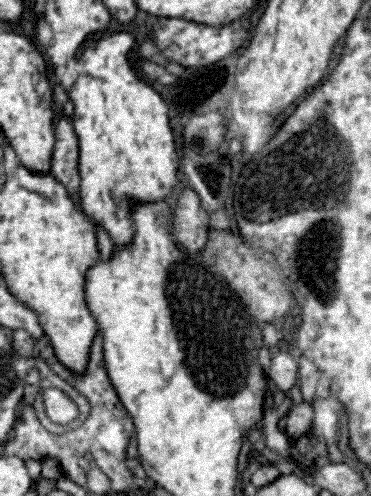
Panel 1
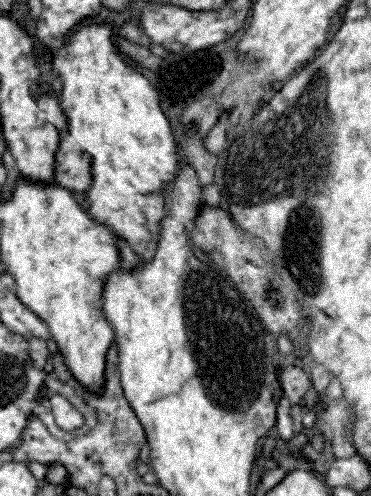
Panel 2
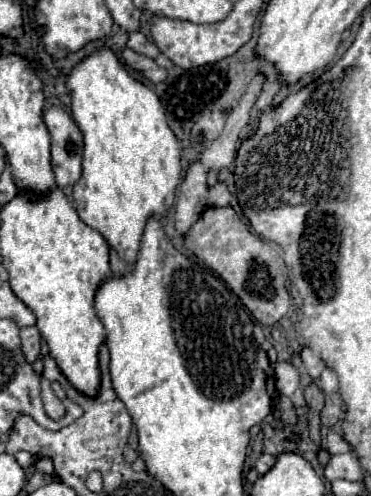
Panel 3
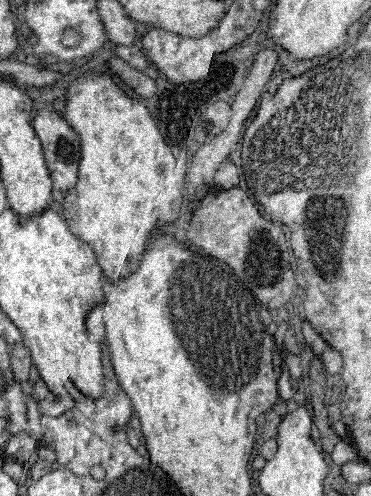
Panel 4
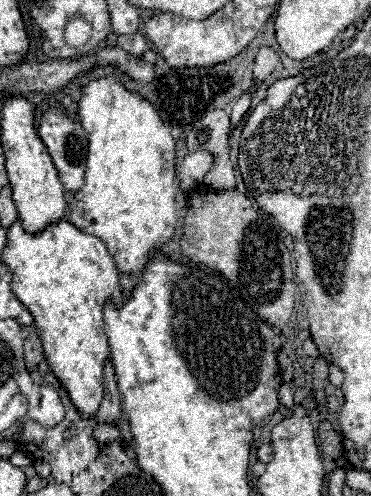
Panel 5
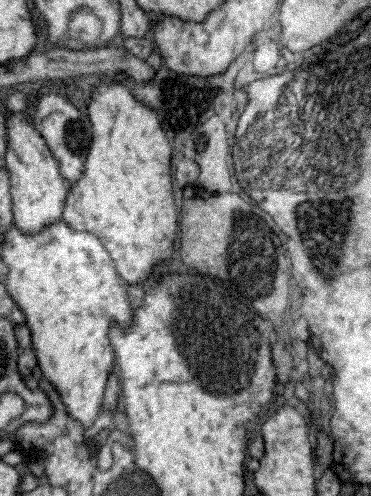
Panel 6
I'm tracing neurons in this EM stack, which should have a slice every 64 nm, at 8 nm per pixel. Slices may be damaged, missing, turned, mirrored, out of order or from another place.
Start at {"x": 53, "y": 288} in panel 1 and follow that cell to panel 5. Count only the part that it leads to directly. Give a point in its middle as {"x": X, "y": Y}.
{"x": 66, "y": 277}

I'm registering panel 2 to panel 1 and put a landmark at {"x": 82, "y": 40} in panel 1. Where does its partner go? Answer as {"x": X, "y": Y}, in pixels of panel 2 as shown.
{"x": 72, "y": 21}

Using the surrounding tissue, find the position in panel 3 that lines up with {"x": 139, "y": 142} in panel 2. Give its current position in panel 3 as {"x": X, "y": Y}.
{"x": 144, "y": 156}

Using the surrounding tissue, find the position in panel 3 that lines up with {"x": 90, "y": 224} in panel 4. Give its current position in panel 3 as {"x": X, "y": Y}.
{"x": 97, "y": 211}

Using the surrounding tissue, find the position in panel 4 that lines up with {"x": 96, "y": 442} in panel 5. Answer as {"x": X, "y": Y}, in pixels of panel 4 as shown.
{"x": 102, "y": 432}

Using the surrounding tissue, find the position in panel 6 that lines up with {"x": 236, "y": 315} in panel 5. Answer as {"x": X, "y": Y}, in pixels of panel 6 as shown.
{"x": 232, "y": 310}

